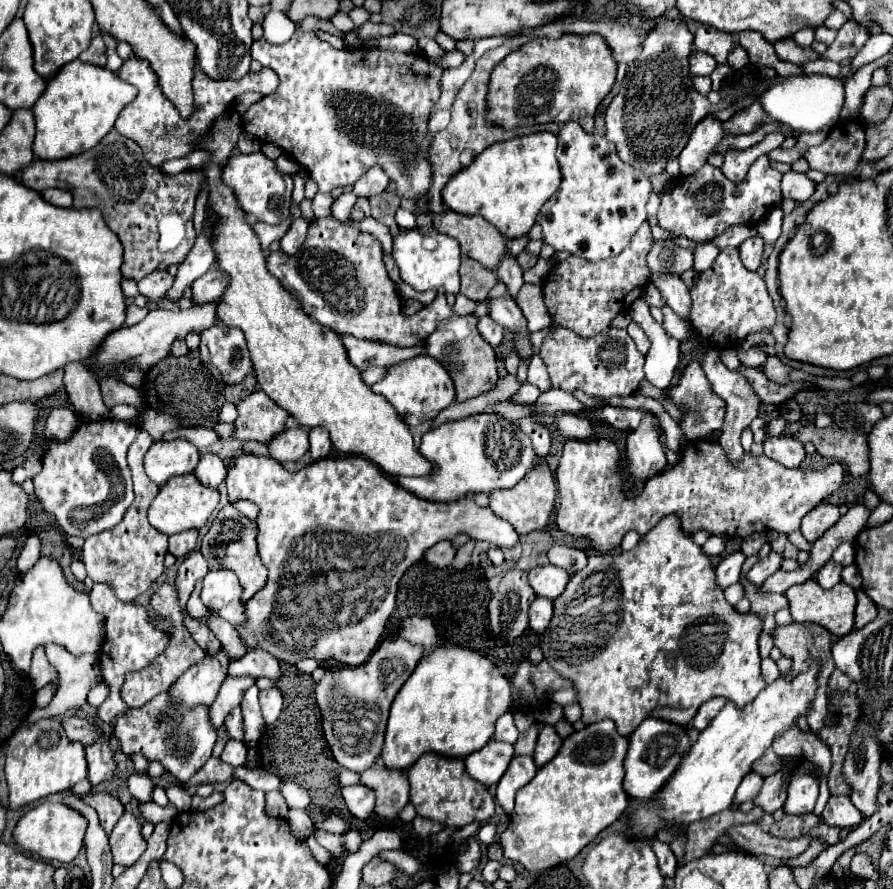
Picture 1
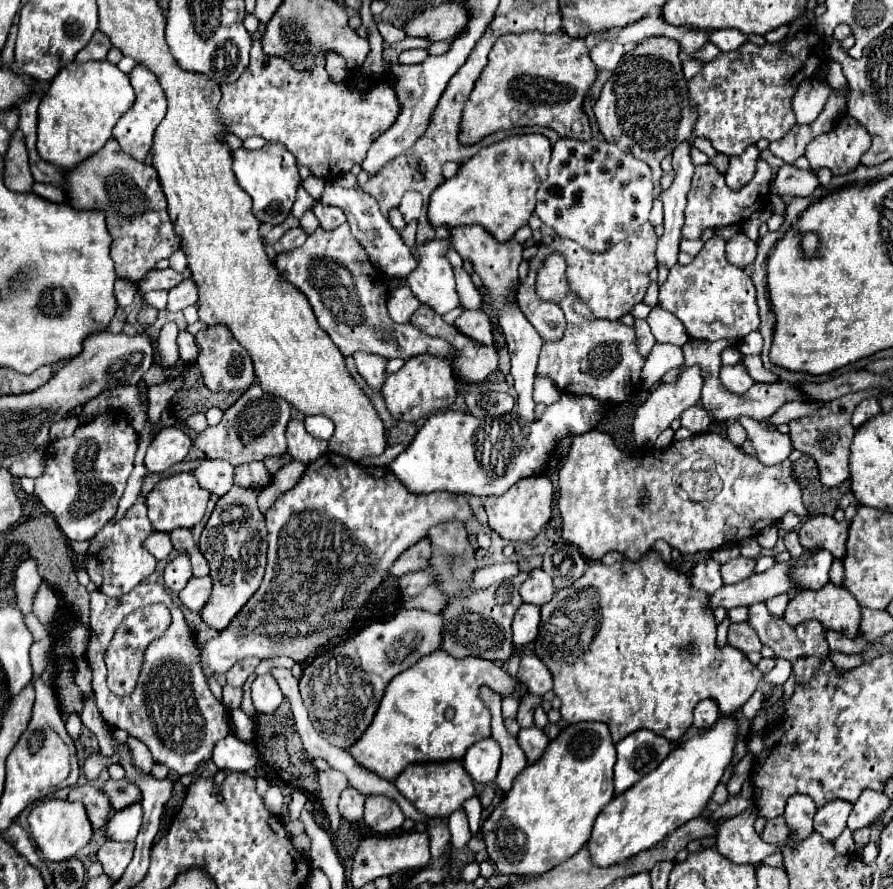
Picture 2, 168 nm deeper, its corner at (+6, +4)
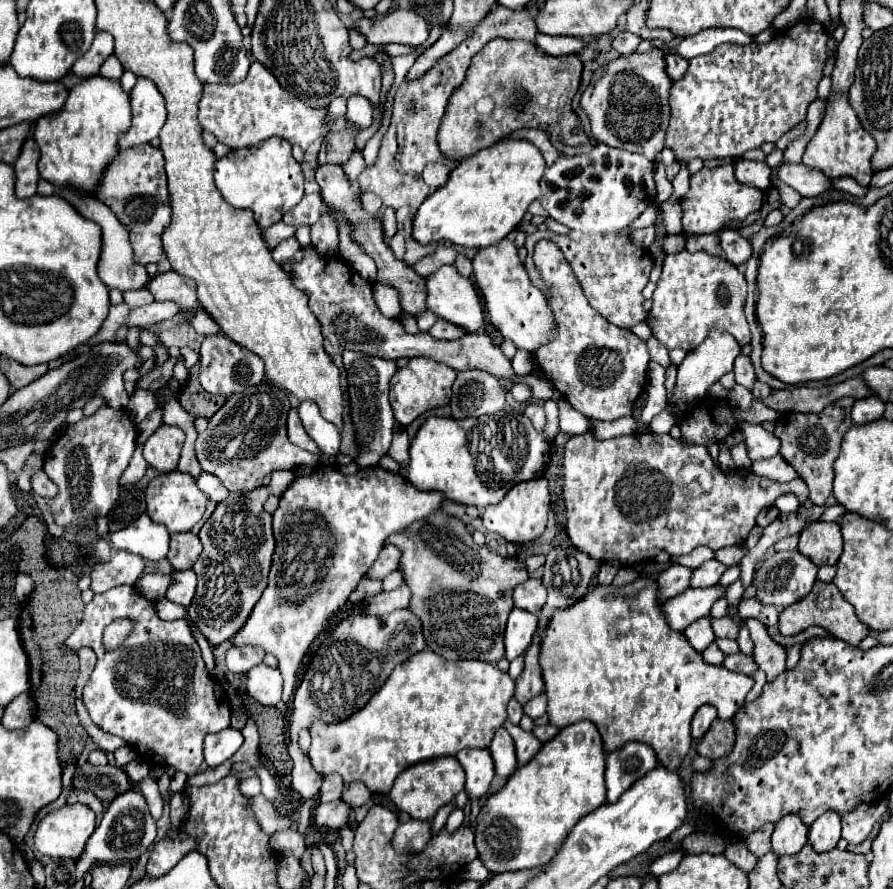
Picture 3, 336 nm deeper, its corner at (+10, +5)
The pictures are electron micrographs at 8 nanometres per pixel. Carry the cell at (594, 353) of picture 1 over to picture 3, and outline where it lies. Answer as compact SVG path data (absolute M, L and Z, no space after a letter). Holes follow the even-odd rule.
M540 241L534 251L534 263L542 279L552 287L548 303L554 309L558 323L558 337L536 351L536 361L542 373L570 401L570 405L588 419L616 421L632 415L634 401L646 385L646 369L650 361L646 343L630 329L608 323L588 305L570 265L554 243Z

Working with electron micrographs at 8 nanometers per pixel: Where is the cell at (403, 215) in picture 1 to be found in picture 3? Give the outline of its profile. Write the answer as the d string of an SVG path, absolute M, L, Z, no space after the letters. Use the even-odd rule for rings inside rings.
M390 207L384 209L384 221L382 221L382 225L384 225L384 235L386 235L386 237L396 235L396 217L394 217L394 209L390 209Z

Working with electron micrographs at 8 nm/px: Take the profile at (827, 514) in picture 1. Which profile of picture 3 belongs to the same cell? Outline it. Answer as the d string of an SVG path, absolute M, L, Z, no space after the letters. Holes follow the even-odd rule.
M814 521L800 533L798 551L814 565L836 565L842 555L842 531L838 523Z

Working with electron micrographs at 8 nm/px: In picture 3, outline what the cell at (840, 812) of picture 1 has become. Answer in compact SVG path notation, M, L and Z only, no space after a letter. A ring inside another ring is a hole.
M826 811L820 815L808 829L808 843L814 847L814 851L824 853L836 847L840 839L840 815L836 811Z

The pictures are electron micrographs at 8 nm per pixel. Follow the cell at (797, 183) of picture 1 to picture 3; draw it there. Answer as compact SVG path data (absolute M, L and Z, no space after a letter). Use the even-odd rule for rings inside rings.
M782 163L778 169L778 179L796 189L802 197L818 197L824 191L832 189L832 179L822 175L822 171L814 171L802 163Z

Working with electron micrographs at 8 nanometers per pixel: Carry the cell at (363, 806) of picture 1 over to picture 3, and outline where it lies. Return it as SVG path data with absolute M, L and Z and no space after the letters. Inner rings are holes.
M342 799L332 801L332 803L320 803L314 809L314 817L312 817L312 827L320 829L320 827L330 827L330 829L338 829L344 823L348 823L350 817L350 805L346 805Z

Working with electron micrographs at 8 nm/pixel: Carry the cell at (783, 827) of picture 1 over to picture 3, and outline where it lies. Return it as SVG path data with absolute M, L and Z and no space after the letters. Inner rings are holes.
M766 823L758 831L754 831L752 835L746 837L746 847L750 849L752 855L762 857L762 855L766 855L770 851L770 835L772 835L772 829L774 829L774 825L772 823Z

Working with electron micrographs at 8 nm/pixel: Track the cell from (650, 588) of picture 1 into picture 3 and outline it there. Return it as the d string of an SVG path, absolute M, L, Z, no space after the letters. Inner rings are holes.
M640 577L636 585L642 585L642 591L636 593L636 599L632 599L634 595L630 595L630 589L620 591L614 587L594 587L576 605L554 613L554 619L544 633L540 653L544 689L548 697L546 713L550 725L560 729L580 719L592 721L602 735L606 753L620 749L624 743L638 741L654 749L660 765L666 769L678 769L691 747L691 721L696 709L710 703L718 709L720 719L732 719L744 705L754 679L720 665L704 663L702 655L694 651L678 631L668 627L660 609L662 603L656 597L658 585L646 577ZM616 619L628 619L632 627L612 627Z

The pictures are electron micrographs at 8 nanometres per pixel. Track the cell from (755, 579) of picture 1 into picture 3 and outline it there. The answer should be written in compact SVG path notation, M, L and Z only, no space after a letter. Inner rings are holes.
M710 559L692 571L690 587L712 587L724 571L726 571L726 567L722 563Z

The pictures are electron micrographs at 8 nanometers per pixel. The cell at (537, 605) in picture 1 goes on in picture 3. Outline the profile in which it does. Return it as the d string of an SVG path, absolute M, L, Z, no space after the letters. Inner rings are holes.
M512 609L506 629L504 629L504 647L506 647L506 659L512 661L518 655L522 655L528 645L532 643L532 635L536 631L538 617L522 611L522 609Z

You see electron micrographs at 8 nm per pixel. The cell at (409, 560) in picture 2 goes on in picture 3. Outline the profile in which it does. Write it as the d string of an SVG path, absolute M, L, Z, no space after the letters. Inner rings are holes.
M388 543L388 545L382 547L378 559L372 563L366 577L368 579L384 579L388 573L398 569L398 563L400 563L400 551L398 551L398 547Z

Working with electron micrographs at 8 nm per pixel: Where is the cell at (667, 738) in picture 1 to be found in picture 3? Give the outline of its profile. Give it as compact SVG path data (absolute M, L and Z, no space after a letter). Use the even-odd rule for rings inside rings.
M626 743L606 757L606 801L616 803L628 787L658 767L654 751L644 743Z

